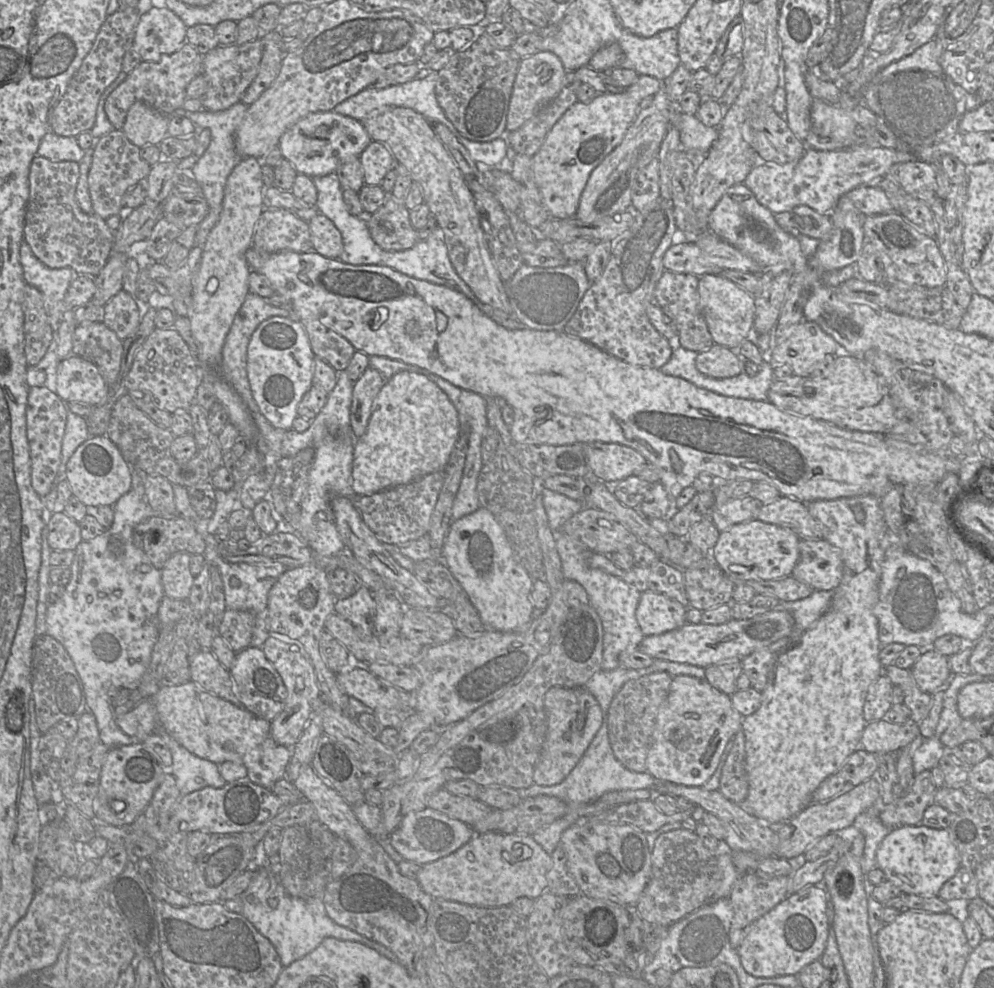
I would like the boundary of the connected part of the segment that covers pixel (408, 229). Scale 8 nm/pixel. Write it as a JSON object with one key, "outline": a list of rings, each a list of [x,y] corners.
{"outline":[[[387,193],[382,206],[366,219],[372,239],[386,251],[409,249],[419,241],[418,231],[410,222],[409,210],[392,193]]]}

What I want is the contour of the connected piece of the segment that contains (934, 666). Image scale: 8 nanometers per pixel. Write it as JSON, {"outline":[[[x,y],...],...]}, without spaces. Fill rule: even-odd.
{"outline":[[[922,648],[920,657],[910,670],[919,689],[929,694],[948,683],[952,677],[947,656],[932,648]]]}

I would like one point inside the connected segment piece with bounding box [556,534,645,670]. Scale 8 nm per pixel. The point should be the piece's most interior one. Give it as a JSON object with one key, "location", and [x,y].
{"location":[615,601]}

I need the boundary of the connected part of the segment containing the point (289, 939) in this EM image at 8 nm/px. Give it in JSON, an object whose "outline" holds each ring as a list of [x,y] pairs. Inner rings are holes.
{"outline":[[[265,868],[254,872],[246,891],[239,896],[243,902],[242,915],[266,937],[275,947],[283,967],[287,967],[296,960],[315,950],[325,938],[336,938],[343,941],[362,943],[376,950],[381,955],[397,962],[397,957],[385,946],[335,923],[326,913],[323,901],[319,898],[302,899],[290,896],[281,884],[277,884],[274,875]],[[273,895],[278,899],[276,908],[268,905],[268,898]]]}

